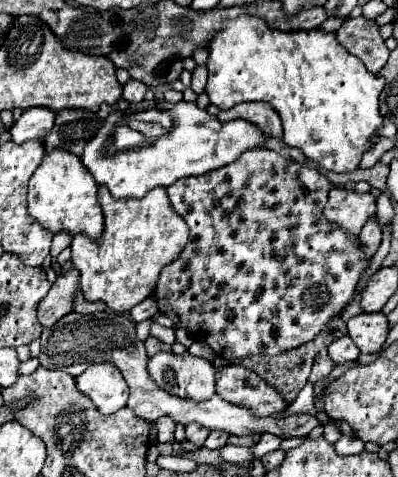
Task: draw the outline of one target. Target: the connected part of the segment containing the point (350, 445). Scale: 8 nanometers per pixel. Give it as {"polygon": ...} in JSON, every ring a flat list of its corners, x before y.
{"polygon":[[342,436,335,443,335,450,340,456,360,454,360,452,364,452,364,442,360,442,360,438,356,438,356,436]]}

